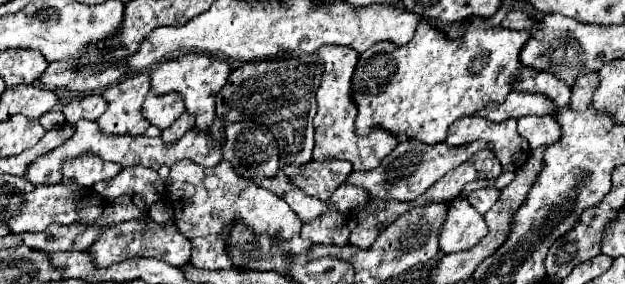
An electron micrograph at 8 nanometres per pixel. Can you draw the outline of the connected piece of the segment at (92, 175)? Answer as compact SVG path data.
M90 153L62 163L62 175L74 179L82 187L92 187L98 181L108 181L116 177L120 171L122 167L118 167L118 163L102 161Z

